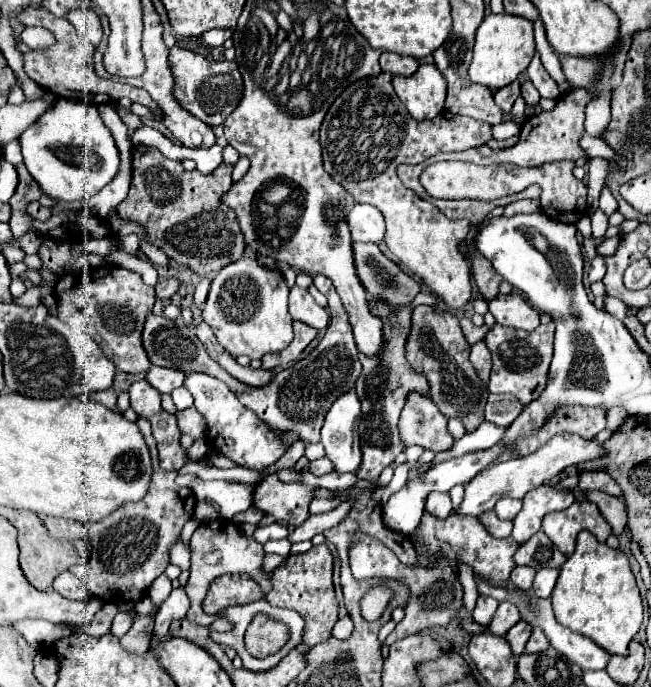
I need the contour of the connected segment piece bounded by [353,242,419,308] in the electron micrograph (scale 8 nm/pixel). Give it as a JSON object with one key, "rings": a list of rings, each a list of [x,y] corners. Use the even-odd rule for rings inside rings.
{"rings":[[[353,244],[357,274],[371,298],[383,298],[387,306],[409,304],[419,292],[419,284],[391,262],[377,244]]]}

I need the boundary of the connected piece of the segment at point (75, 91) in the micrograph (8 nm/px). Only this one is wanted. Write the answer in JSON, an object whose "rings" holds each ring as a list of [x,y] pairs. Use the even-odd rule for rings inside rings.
{"rings":[[[25,8],[23,14],[17,16],[19,22],[23,22],[25,26],[43,26],[47,30],[51,30],[55,34],[57,44],[53,48],[47,50],[33,50],[31,54],[25,54],[25,72],[47,92],[57,92],[59,96],[65,98],[73,98],[73,100],[81,100],[81,102],[91,102],[91,104],[107,104],[107,102],[117,102],[119,98],[127,96],[133,102],[139,102],[147,108],[151,108],[153,112],[161,112],[159,106],[155,106],[155,102],[149,98],[147,92],[137,90],[137,88],[129,88],[125,84],[115,84],[109,82],[105,78],[99,78],[95,68],[93,68],[93,52],[95,48],[89,42],[81,42],[77,32],[73,30],[73,26],[65,20],[65,18],[55,18],[49,10],[39,8]]]}

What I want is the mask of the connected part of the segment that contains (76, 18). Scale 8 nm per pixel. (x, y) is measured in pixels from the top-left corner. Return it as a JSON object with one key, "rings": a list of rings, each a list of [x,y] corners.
{"rings":[[[73,10],[67,14],[67,20],[75,26],[81,36],[87,36],[91,42],[99,42],[103,36],[99,16],[93,10]]]}

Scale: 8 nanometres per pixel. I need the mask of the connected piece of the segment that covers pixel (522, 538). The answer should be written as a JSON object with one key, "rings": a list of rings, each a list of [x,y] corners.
{"rings":[[[551,484],[535,488],[531,494],[523,498],[523,510],[513,520],[513,540],[519,544],[527,542],[541,528],[541,520],[545,514],[565,510],[573,502],[575,494],[571,490],[557,490]]]}

